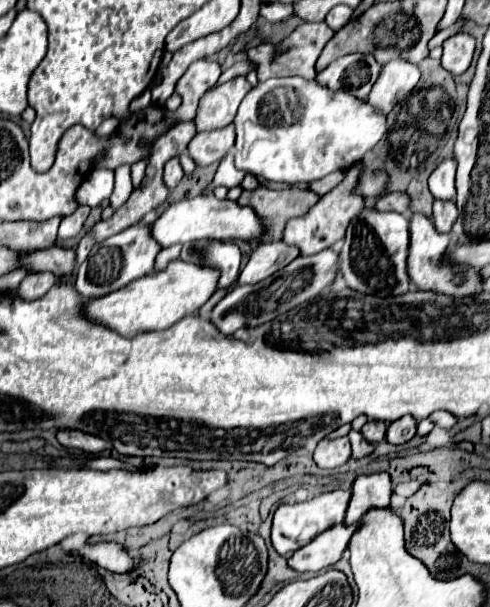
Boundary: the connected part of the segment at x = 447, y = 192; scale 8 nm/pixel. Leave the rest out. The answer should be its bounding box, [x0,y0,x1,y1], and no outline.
[429,154,457,200]

